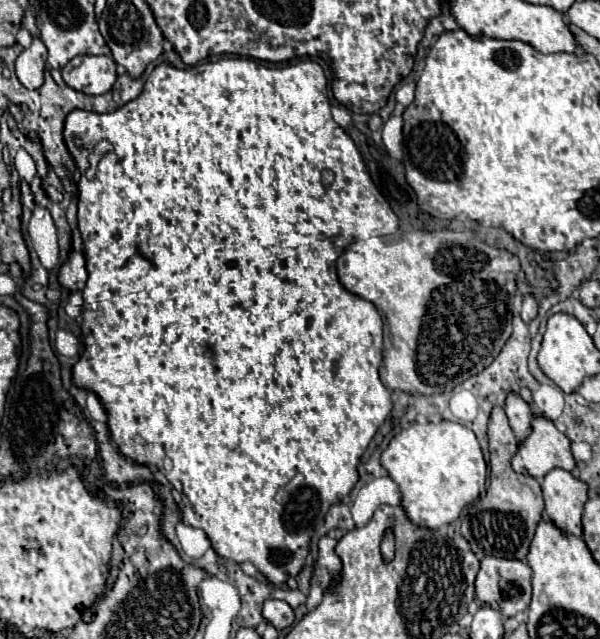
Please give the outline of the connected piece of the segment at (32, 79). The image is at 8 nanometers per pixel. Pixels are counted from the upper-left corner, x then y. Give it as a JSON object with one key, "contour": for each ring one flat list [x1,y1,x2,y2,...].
{"contour":[[34,38,30,48,26,48,18,56,18,60,16,60,16,74,18,74,20,82,28,90,34,90,34,88,42,86,46,58,48,58,48,52,46,52,46,46,42,44,40,38]]}

